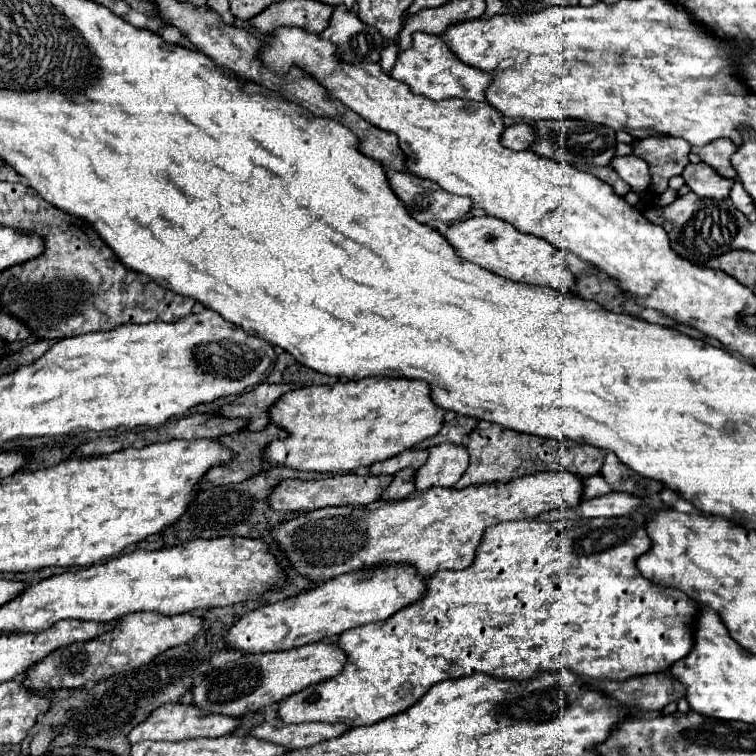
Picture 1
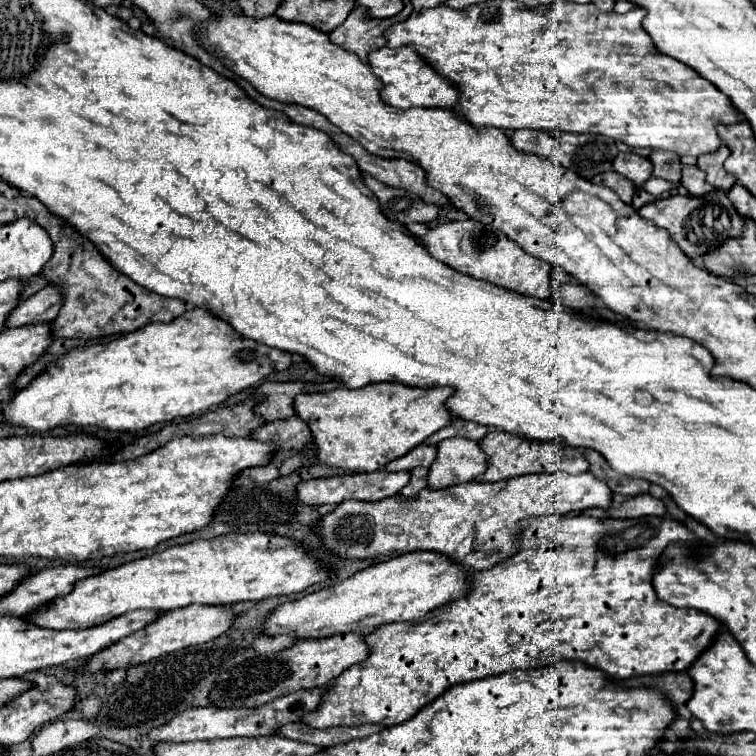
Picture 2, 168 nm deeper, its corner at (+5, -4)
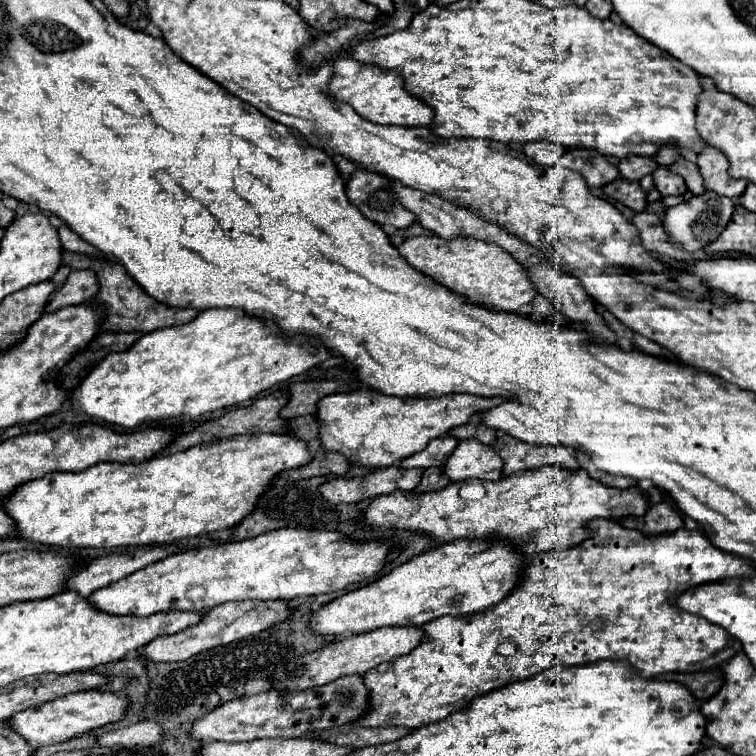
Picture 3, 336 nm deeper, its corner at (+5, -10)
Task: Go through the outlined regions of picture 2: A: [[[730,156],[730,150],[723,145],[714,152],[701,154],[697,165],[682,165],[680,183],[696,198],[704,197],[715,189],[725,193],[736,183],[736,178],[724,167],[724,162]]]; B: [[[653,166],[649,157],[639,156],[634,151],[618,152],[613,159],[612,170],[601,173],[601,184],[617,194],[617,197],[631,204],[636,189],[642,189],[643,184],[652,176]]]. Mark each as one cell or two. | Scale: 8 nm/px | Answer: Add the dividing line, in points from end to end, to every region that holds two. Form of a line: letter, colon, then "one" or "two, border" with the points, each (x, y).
A: two, border (695, 165), (705, 174), (705, 179), (715, 188)
B: two, border (612, 170), (626, 177), (634, 185), (635, 189)

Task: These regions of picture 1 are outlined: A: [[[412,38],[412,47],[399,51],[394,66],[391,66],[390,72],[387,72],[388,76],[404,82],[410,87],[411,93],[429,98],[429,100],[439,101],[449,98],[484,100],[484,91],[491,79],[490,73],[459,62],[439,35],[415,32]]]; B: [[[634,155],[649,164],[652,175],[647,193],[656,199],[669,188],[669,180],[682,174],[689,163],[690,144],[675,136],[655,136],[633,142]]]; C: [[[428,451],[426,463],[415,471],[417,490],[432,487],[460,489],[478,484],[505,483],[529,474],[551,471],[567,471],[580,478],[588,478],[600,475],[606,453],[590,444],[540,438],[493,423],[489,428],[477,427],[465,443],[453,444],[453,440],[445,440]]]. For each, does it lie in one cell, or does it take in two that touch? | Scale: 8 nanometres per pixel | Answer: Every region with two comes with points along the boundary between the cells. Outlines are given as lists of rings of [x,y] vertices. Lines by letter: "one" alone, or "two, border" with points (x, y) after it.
A: one
B: one
C: two, border (465, 442), (469, 461), (455, 486)

